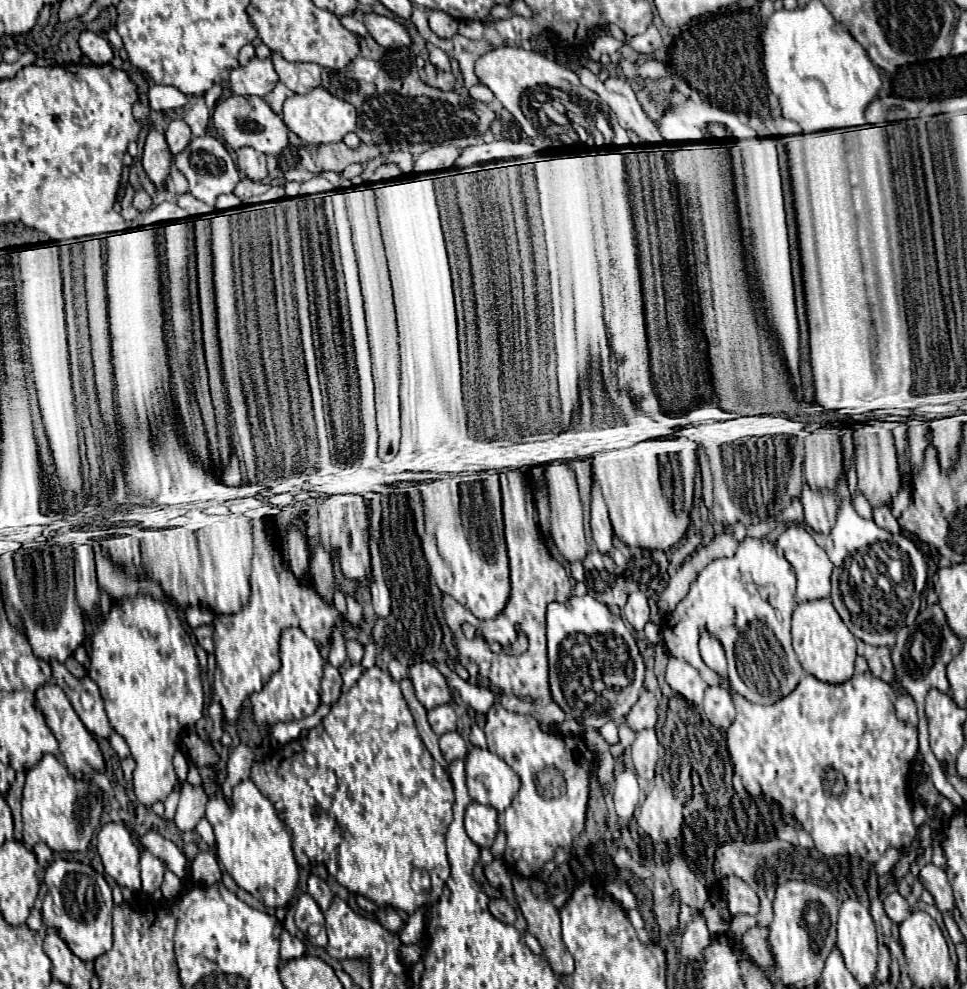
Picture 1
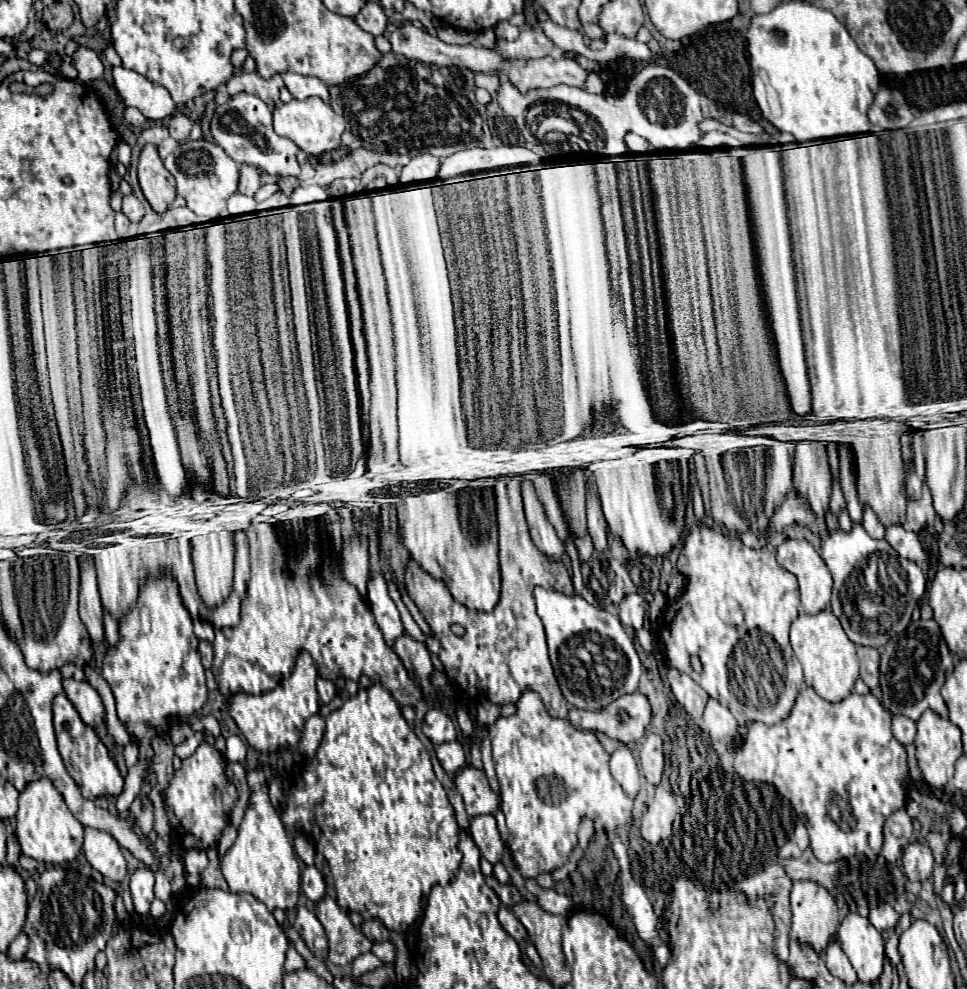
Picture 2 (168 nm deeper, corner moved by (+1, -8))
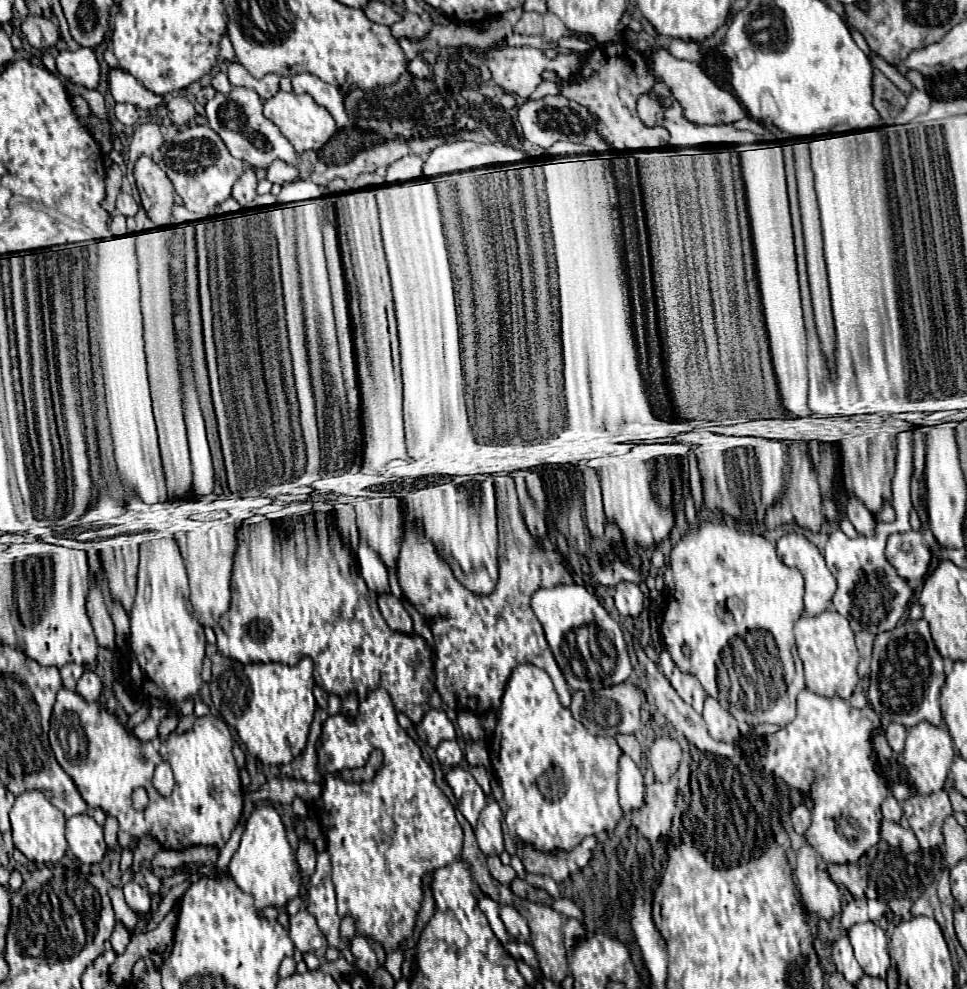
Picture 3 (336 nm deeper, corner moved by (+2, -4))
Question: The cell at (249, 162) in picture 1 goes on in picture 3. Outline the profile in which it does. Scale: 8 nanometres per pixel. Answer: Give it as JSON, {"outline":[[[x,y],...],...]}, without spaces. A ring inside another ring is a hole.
{"outline":[[[245,169],[245,173],[237,179],[237,183],[233,185],[233,199],[239,203],[239,205],[247,205],[251,203],[257,193],[257,177],[255,177],[255,171],[253,169]]]}

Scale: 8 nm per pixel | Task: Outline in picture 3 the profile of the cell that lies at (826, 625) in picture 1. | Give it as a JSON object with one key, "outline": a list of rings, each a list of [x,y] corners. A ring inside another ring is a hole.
{"outline":[[[827,609],[821,615],[807,615],[803,613],[795,623],[795,645],[797,653],[805,667],[805,683],[817,695],[823,697],[841,697],[849,699],[855,685],[857,685],[857,659],[859,651],[853,641],[853,631],[845,617]]]}

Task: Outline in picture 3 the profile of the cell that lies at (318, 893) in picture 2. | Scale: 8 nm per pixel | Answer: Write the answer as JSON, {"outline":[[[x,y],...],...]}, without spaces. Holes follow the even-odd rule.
{"outline":[[[301,841],[299,849],[297,849],[297,863],[299,863],[301,873],[305,877],[313,875],[313,871],[315,871],[315,859],[317,859],[317,853],[315,853],[313,845],[307,843],[307,841]]]}

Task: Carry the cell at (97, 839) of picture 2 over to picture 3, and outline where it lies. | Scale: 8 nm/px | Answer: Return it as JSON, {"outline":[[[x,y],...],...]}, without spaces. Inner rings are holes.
{"outline":[[[91,815],[67,819],[67,843],[69,851],[81,863],[101,863],[107,853],[103,827],[97,825]]]}

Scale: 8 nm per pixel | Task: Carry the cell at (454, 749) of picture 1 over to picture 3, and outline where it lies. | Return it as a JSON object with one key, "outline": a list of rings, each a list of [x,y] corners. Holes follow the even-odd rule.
{"outline":[[[443,741],[439,747],[437,747],[437,759],[441,765],[449,765],[449,767],[455,767],[461,763],[463,759],[463,749],[459,747],[457,741]]]}

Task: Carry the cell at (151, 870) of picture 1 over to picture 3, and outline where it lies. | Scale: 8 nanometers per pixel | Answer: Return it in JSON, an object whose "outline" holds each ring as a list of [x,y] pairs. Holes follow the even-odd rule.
{"outline":[[[129,881],[129,883],[125,883],[123,891],[125,891],[127,905],[135,913],[149,913],[149,909],[151,909],[151,895],[145,889],[141,889],[141,885],[137,885],[135,881]]]}

